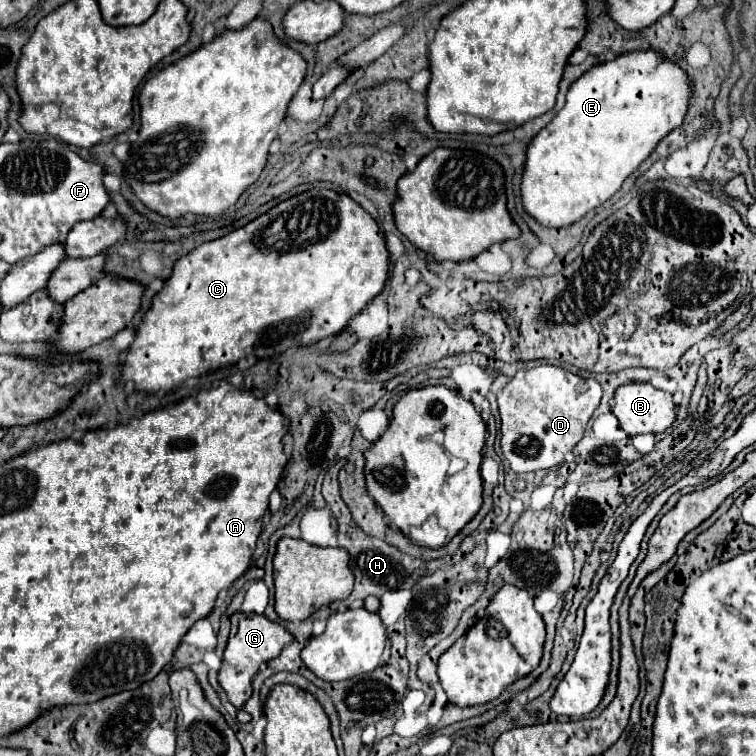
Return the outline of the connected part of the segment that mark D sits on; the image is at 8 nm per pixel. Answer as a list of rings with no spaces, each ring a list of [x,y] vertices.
[[[537,365],[521,369],[497,395],[501,415],[501,451],[515,473],[551,469],[563,463],[563,455],[571,451],[583,437],[587,421],[601,401],[601,385],[595,379],[583,379],[557,365]]]

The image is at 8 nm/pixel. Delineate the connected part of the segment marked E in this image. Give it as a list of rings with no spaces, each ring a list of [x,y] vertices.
[[[633,51],[633,53],[627,53],[627,55],[621,55],[613,61],[607,61],[607,63],[599,63],[595,67],[591,67],[589,71],[585,71],[567,91],[567,103],[565,107],[555,115],[555,119],[543,127],[527,145],[527,159],[525,159],[525,165],[523,165],[523,175],[521,175],[521,201],[523,201],[523,209],[535,219],[539,221],[541,225],[545,227],[567,227],[575,221],[579,221],[585,213],[589,213],[591,209],[599,207],[601,203],[605,203],[607,199],[611,199],[621,183],[639,167],[639,163],[655,149],[657,141],[663,139],[667,133],[671,133],[675,127],[679,127],[685,119],[685,113],[687,113],[687,105],[689,105],[689,95],[691,95],[691,89],[689,89],[689,77],[685,75],[685,71],[675,65],[673,61],[667,61],[663,59],[659,53],[655,51]]]

